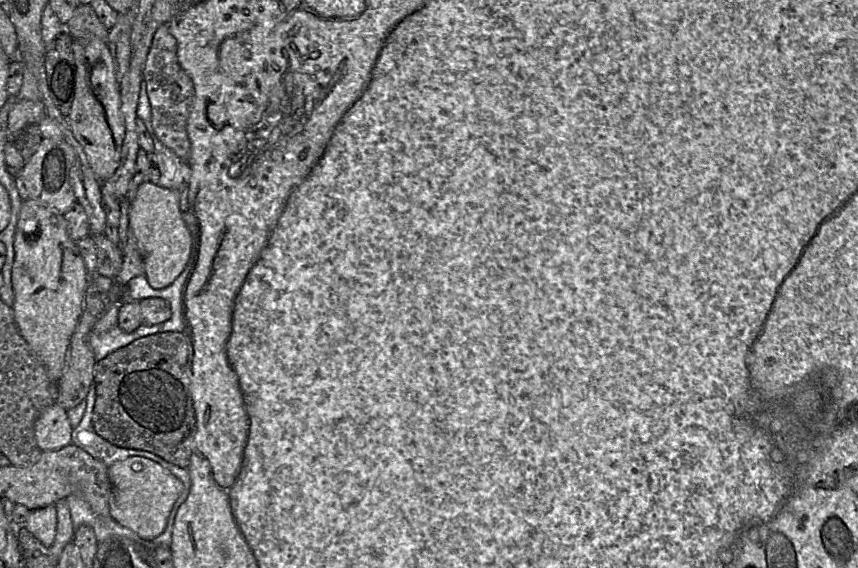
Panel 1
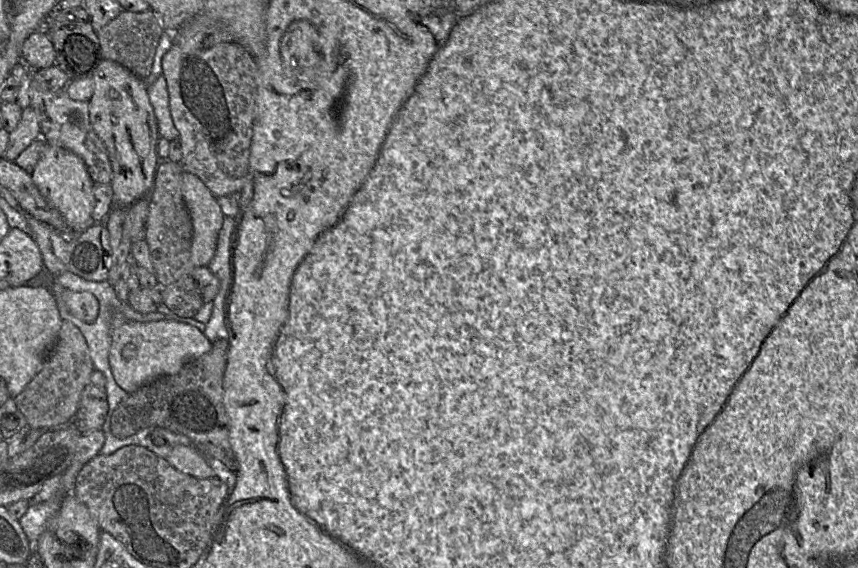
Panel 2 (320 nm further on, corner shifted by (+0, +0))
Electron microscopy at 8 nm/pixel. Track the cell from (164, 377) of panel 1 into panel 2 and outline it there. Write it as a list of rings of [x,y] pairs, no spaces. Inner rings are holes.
[[[219,339],[219,340],[215,341],[214,343],[212,343],[212,348],[209,352],[207,352],[206,354],[204,354],[196,359],[193,359],[193,360],[190,360],[189,362],[187,362],[177,374],[163,376],[158,379],[155,379],[149,383],[144,384],[135,392],[130,393],[126,399],[124,399],[123,401],[121,401],[119,403],[119,405],[116,407],[116,409],[112,413],[111,421],[110,421],[110,430],[111,430],[111,433],[113,434],[113,436],[115,436],[116,438],[122,439],[122,438],[129,437],[144,428],[157,427],[157,428],[166,429],[166,430],[172,431],[174,433],[184,435],[187,438],[189,438],[190,444],[192,444],[207,459],[218,460],[218,461],[222,462],[229,470],[231,470],[233,472],[237,472],[237,470],[239,468],[239,462],[238,462],[238,459],[237,459],[237,457],[232,449],[232,446],[230,444],[229,423],[228,423],[228,418],[226,415],[226,410],[225,410],[225,406],[224,406],[224,402],[223,402],[223,395],[224,395],[223,378],[224,378],[224,372],[226,369],[226,364],[227,364],[228,348],[229,348],[228,341],[225,339]]]

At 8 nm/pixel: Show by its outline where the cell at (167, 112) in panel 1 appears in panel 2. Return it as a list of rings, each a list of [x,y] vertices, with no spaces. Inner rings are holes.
[[[217,43],[193,53],[172,48],[162,59],[173,123],[180,136],[184,171],[197,176],[215,197],[239,194],[248,173],[250,147],[257,117],[257,67],[253,56],[237,43]]]

